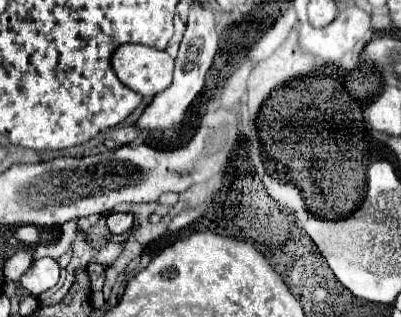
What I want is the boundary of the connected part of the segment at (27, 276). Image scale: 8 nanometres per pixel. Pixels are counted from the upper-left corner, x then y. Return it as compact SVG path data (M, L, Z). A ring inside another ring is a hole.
M43 257L35 261L21 277L21 287L29 291L33 297L39 297L41 293L55 287L59 281L59 265L51 257Z

